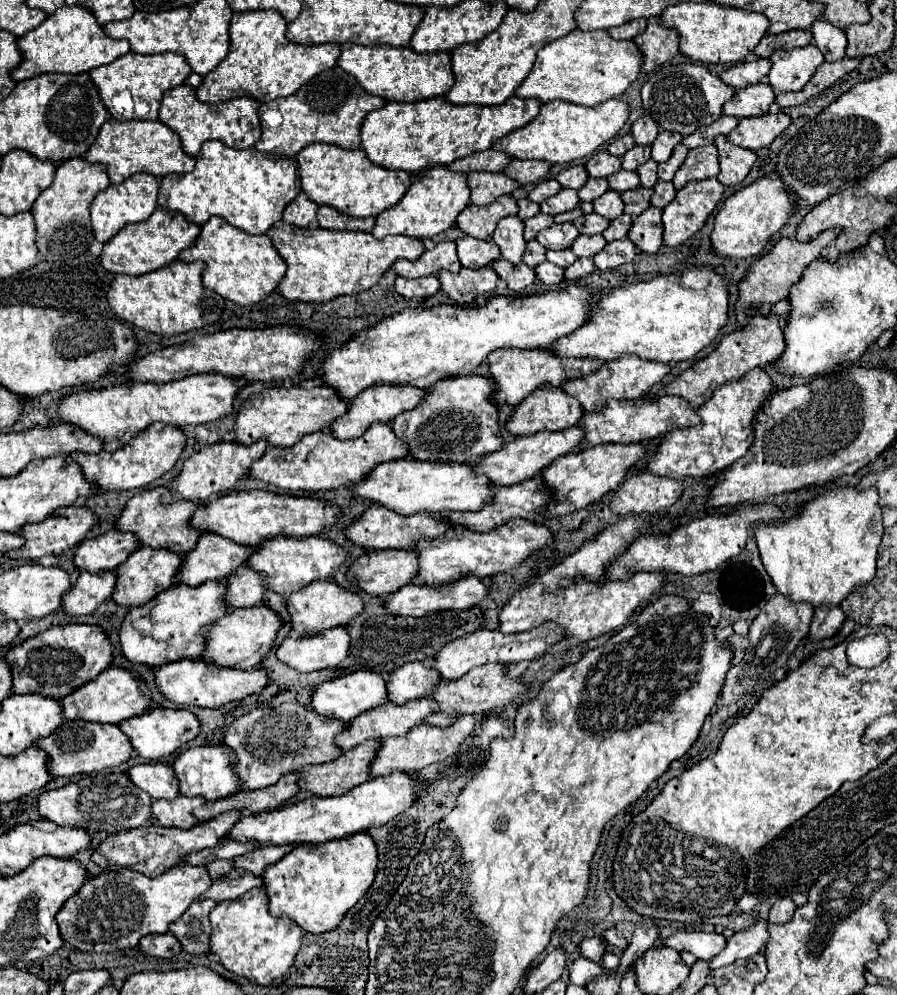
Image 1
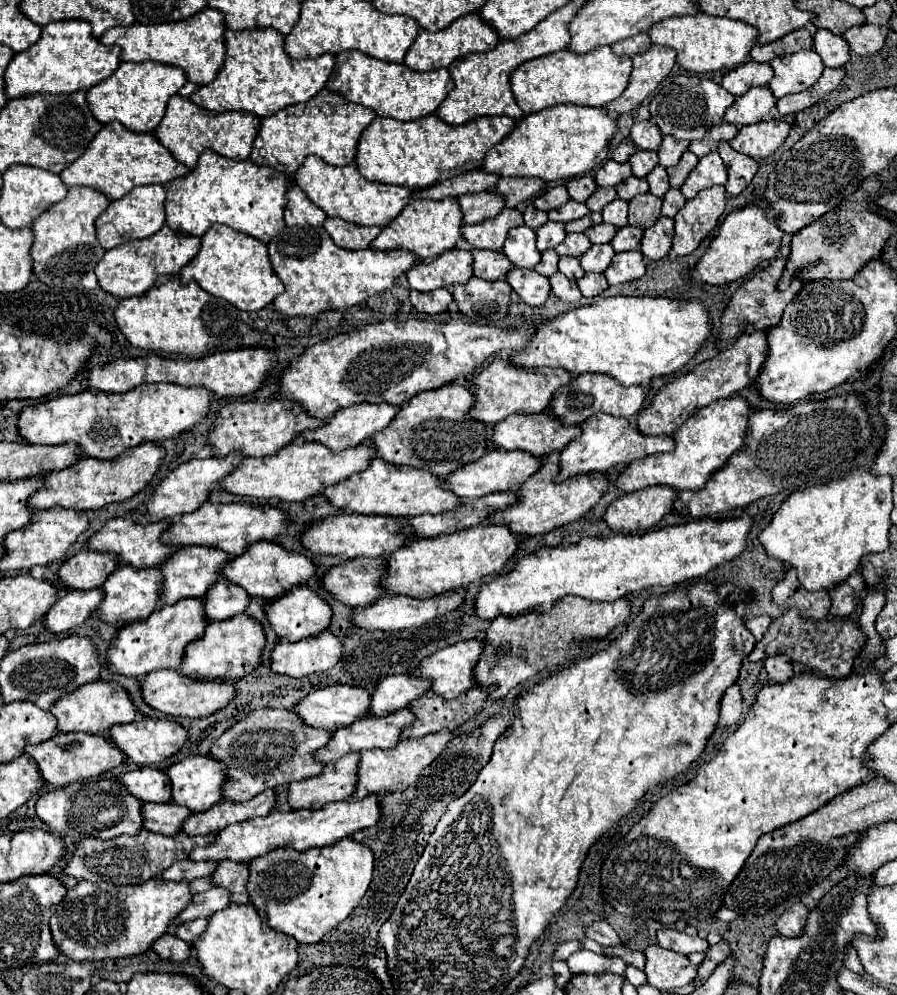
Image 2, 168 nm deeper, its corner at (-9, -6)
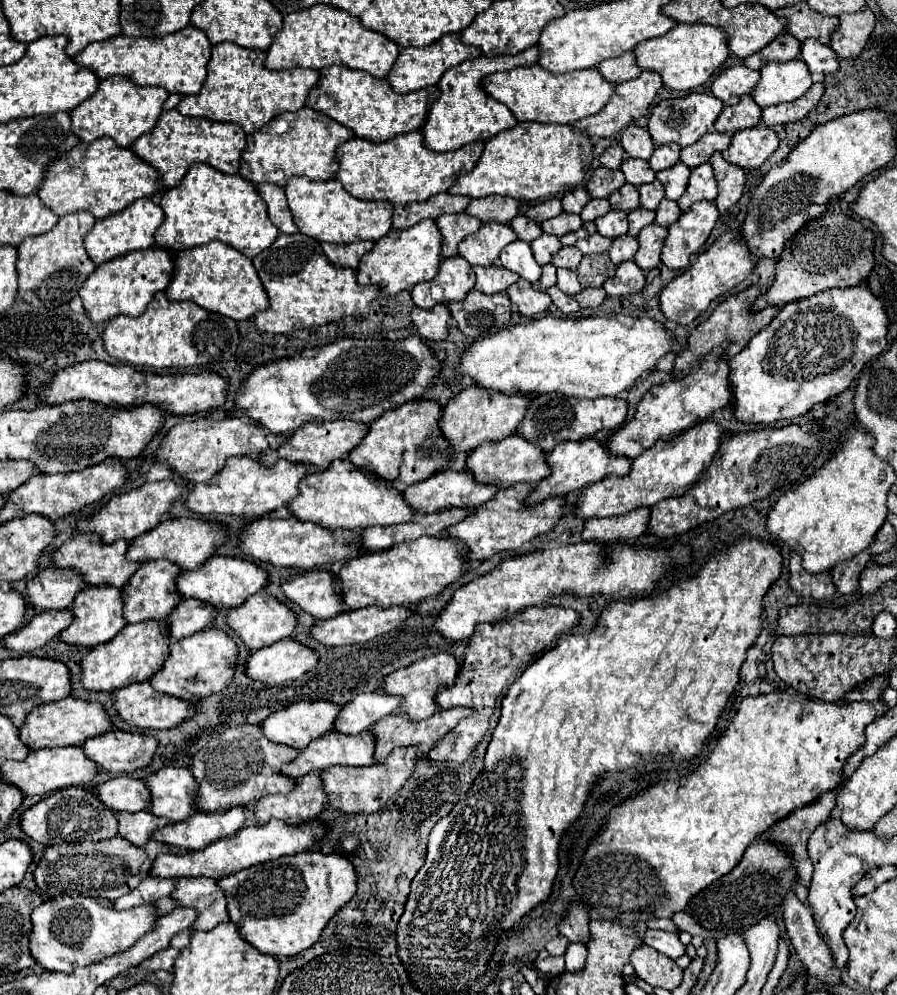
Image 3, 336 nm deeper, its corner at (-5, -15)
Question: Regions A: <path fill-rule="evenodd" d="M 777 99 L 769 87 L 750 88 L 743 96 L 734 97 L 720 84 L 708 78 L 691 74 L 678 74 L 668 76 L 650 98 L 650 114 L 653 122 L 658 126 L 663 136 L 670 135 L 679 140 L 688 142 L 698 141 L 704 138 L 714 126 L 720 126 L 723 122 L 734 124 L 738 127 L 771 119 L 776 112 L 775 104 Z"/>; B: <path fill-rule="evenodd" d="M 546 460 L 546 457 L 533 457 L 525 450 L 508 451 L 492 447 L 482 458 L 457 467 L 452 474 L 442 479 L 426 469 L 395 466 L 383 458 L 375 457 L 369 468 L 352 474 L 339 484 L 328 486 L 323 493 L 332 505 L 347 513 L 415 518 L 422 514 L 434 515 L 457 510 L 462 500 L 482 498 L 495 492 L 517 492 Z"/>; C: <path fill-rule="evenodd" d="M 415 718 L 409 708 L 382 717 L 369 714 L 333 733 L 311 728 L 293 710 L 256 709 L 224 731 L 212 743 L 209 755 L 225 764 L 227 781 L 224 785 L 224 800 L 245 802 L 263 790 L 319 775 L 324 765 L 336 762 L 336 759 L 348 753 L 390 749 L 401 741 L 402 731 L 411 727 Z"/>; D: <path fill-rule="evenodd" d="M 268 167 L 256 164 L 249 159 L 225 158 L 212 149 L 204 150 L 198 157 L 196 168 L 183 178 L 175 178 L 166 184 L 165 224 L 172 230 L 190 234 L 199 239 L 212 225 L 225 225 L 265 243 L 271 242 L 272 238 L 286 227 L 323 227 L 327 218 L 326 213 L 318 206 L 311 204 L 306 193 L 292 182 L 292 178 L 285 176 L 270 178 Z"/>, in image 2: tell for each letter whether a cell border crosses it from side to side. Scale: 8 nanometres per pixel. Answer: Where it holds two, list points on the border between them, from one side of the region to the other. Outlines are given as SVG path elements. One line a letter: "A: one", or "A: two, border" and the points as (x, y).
A: two, border (735, 97), (723, 114), (724, 120)
B: two, border (443, 479), (441, 484), (461, 500)
C: two, border (333, 733), (330, 739), (313, 754), (316, 760), (324, 764)
D: two, border (294, 184), (287, 190), (285, 195), (286, 203), (283, 209), (283, 220), (287, 226)

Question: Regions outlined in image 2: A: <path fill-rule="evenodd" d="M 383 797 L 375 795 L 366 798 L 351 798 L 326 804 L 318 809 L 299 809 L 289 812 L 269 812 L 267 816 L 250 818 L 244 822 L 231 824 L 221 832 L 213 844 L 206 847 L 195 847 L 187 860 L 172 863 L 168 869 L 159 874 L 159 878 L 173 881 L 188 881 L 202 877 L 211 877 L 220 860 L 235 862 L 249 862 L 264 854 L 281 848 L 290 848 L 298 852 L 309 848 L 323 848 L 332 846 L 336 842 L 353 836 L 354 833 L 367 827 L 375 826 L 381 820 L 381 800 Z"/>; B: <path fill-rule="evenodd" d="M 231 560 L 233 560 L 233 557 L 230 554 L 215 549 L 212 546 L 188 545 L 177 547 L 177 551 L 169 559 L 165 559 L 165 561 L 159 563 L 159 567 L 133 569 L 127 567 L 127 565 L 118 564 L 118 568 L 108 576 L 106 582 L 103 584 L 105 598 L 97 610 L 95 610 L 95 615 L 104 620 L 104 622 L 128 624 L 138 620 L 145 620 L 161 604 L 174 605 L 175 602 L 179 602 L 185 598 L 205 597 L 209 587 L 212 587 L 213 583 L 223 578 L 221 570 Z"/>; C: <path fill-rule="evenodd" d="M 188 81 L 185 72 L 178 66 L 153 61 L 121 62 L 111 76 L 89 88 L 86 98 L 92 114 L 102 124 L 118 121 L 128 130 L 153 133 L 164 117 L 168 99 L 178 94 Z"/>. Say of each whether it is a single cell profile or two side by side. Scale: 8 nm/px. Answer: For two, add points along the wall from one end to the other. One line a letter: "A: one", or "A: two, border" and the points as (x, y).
A: two, border (189, 859), (194, 861), (213, 860), (216, 863)
B: two, border (159, 567), (163, 576), (163, 583), (160, 587), (160, 601), (162, 603)
C: one

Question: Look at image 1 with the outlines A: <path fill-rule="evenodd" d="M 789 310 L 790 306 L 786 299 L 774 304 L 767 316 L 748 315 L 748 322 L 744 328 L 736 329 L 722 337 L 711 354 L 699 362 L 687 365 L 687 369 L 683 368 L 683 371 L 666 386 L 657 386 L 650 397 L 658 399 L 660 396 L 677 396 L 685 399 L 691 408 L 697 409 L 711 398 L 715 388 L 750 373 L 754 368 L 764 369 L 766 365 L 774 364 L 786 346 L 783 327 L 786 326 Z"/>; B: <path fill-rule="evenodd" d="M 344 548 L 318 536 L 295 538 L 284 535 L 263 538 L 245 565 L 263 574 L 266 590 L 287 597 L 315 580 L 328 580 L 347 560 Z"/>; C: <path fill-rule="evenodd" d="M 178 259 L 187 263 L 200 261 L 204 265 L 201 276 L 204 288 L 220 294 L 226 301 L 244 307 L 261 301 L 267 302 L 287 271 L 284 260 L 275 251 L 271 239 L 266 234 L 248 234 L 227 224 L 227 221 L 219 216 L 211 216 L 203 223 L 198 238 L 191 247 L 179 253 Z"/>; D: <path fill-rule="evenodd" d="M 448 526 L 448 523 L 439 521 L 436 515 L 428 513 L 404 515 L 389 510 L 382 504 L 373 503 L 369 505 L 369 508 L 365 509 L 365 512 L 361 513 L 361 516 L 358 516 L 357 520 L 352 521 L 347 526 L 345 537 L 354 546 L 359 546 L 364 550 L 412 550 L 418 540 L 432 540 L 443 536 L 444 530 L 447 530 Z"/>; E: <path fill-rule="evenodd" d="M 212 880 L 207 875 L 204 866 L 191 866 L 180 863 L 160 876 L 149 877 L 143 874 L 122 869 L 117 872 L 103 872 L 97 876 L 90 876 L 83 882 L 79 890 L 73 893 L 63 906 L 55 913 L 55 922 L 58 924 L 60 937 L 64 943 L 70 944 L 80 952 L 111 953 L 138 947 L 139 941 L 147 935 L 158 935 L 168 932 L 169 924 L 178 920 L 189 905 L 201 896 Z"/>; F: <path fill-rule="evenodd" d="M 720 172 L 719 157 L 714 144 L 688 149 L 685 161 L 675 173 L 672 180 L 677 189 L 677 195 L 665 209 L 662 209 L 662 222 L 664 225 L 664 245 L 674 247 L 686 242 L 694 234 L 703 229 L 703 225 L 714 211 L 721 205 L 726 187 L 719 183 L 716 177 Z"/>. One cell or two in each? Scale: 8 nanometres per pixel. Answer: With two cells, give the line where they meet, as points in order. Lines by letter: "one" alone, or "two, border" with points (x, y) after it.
A: one
B: one
C: one
D: one
E: one
F: two, border (715, 177), (689, 181), (677, 191)

